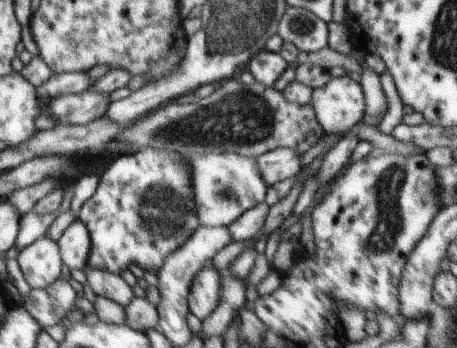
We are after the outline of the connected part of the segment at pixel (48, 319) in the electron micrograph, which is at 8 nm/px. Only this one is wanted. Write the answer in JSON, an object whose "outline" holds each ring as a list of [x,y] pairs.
{"outline":[[[58,278],[47,288],[30,291],[22,302],[32,317],[41,325],[42,329],[60,324],[63,317],[71,311],[73,291],[67,279]]]}

